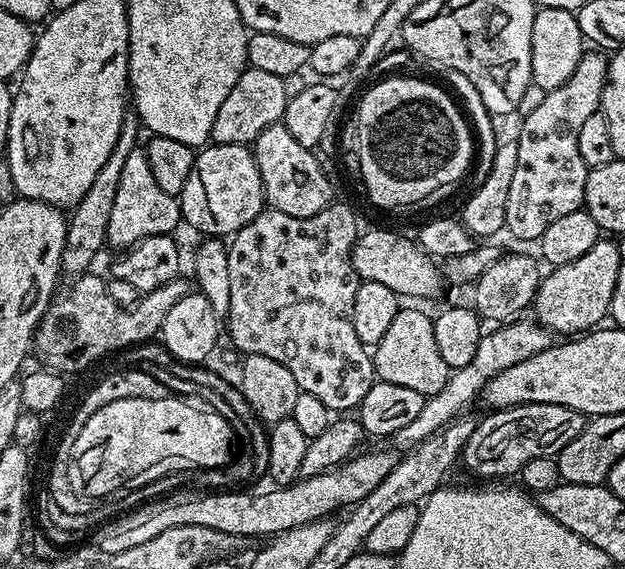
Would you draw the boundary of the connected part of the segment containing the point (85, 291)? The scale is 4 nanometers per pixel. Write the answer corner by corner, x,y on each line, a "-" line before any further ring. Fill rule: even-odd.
94,274
77,276
63,295
62,292
55,294
50,301
50,308
43,313
38,323
38,330
34,332
33,354
38,354
51,371
82,371
109,351
121,352
125,348
153,340
161,332
164,317
168,317
172,305
192,291
191,280
179,277
168,281
168,285
160,285
160,289
145,292
131,307
121,307
112,301
112,297
108,297
106,279

